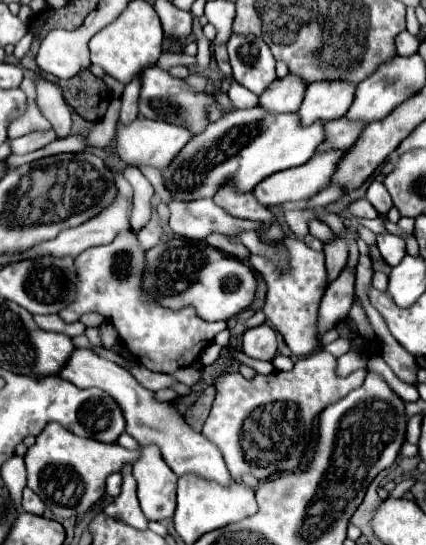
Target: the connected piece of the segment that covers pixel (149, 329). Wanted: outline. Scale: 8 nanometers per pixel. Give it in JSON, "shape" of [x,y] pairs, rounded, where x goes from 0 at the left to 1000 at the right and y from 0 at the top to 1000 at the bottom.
{"shape":[[[312,424],[298,431],[279,431],[265,446],[228,450],[195,461],[176,475],[176,490],[185,497],[185,541],[176,556],[157,560],[138,582],[157,593],[181,589],[195,574],[232,571],[246,585],[275,604],[289,633],[317,651],[326,666],[336,666],[350,681],[369,684],[406,684],[420,673],[448,670],[467,648],[500,626],[500,618],[523,607],[528,589],[486,593],[434,563],[425,571],[401,571],[387,563],[369,563],[369,556],[350,556],[331,541],[331,505],[336,505],[336,457],[322,450],[322,435]]]}

